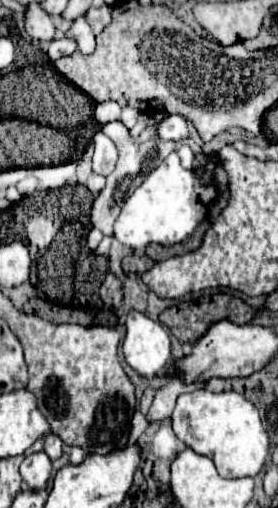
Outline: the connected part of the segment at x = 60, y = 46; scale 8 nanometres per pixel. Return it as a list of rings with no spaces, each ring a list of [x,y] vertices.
[[[62,37],[62,39],[54,39],[48,47],[48,57],[52,61],[60,59],[60,57],[66,57],[66,55],[72,55],[74,51],[78,51],[78,43],[70,37]]]

